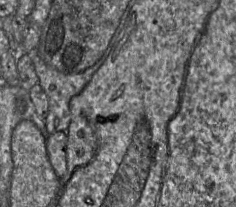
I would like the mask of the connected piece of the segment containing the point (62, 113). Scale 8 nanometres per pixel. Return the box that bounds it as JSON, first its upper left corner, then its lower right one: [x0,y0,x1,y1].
[29,46,112,134]

